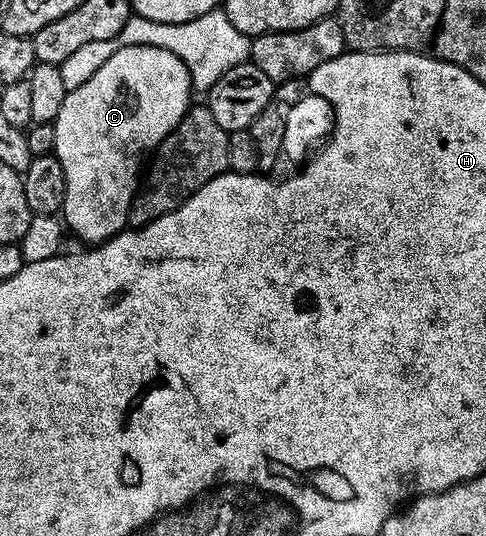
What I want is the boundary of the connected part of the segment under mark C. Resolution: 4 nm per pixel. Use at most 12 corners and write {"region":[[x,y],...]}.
{"region":[[154,45],[114,51],[54,122],[63,224],[128,225],[146,158],[193,104]]}

